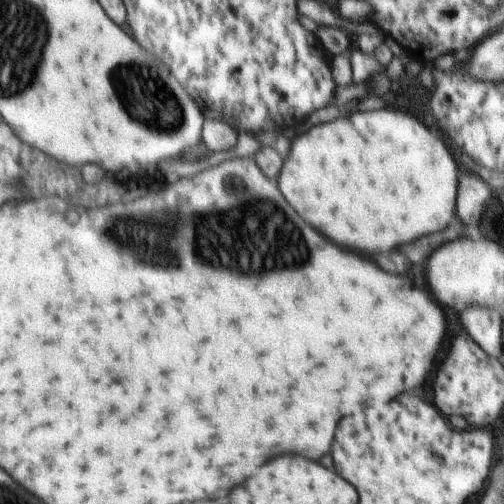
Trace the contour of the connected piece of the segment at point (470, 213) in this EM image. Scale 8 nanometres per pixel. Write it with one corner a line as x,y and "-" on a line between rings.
475,176
459,178
459,222
465,224
467,230
477,226
481,208
489,198
489,188

